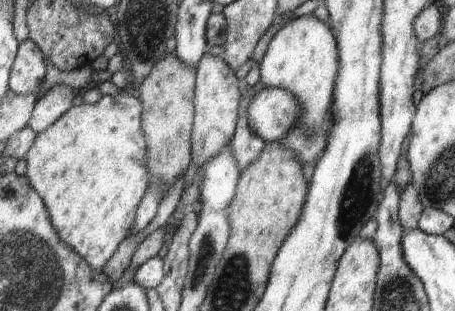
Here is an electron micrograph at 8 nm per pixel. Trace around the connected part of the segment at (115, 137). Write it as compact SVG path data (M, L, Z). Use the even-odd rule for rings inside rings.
M126 89L116 96L103 95L99 102L72 106L43 133L37 133L33 146L25 154L25 176L43 200L49 220L59 238L80 254L93 270L101 273L107 260L115 254L121 241L131 232L137 207L150 184L141 113L141 101L129 96Z

